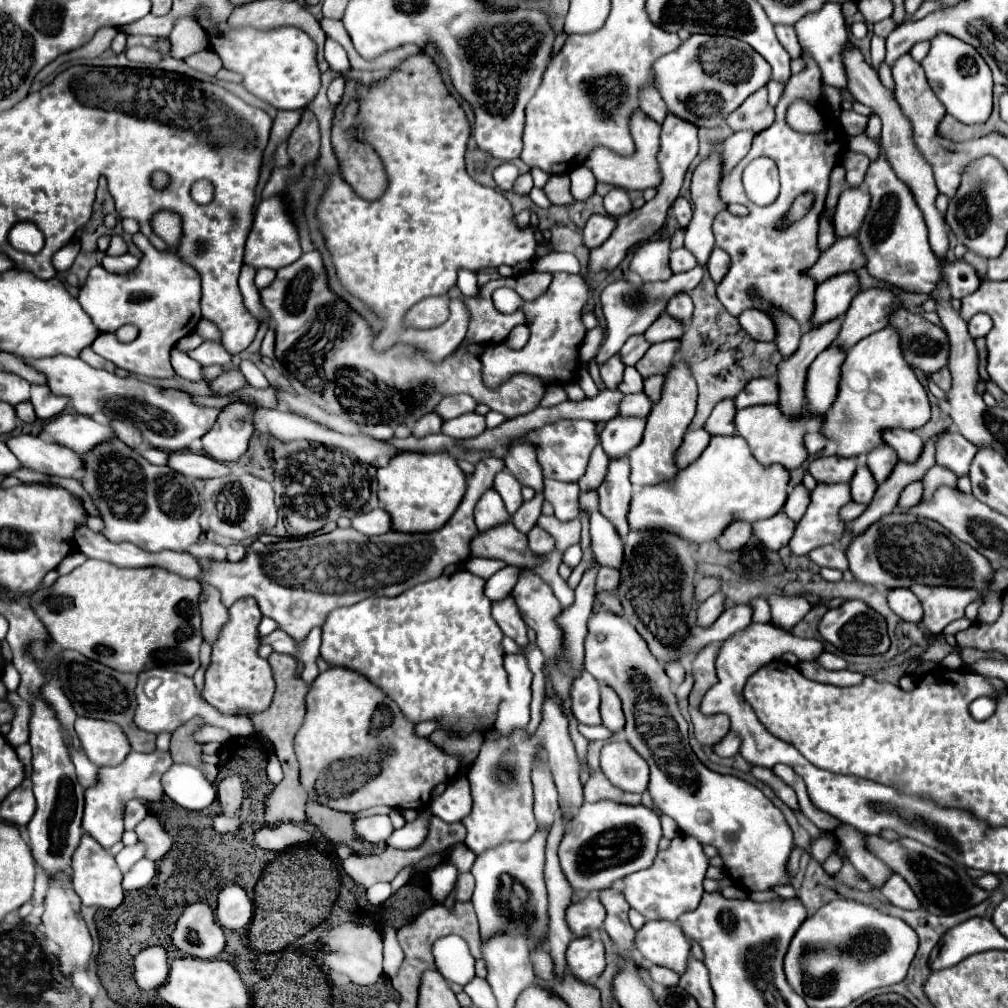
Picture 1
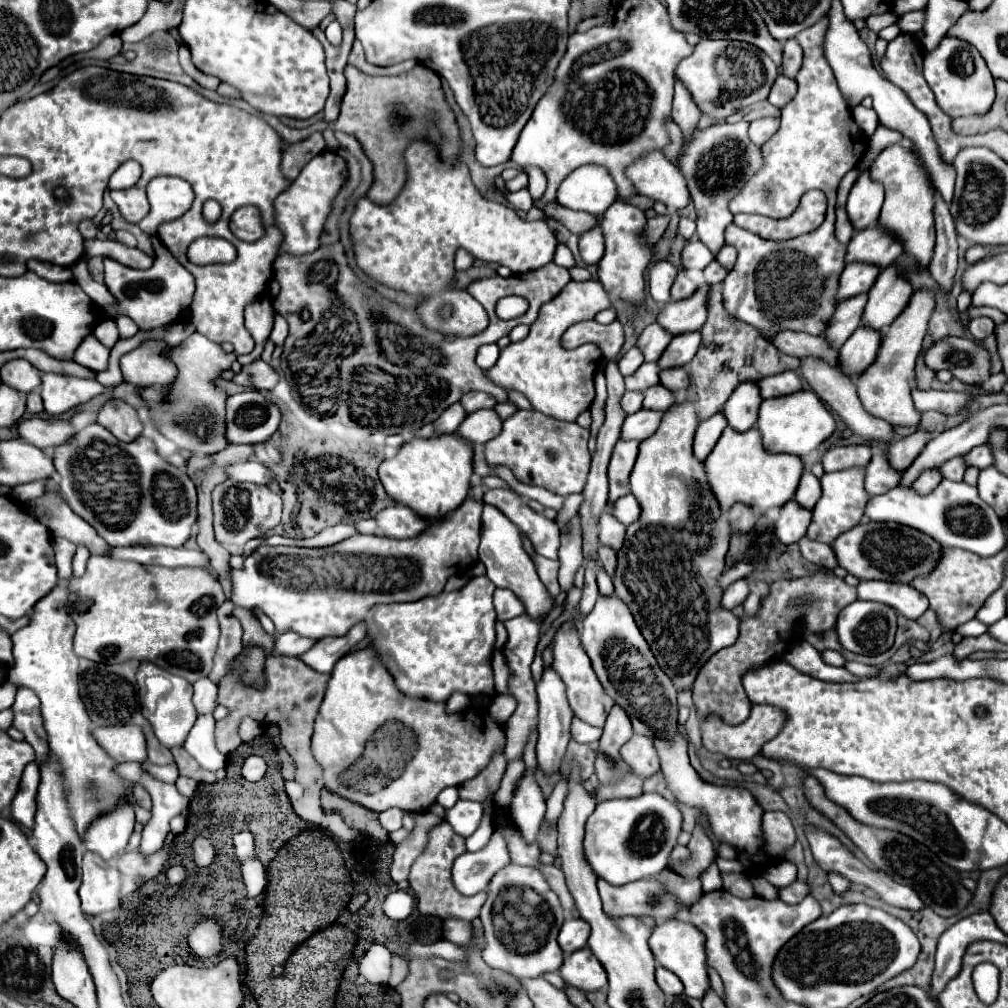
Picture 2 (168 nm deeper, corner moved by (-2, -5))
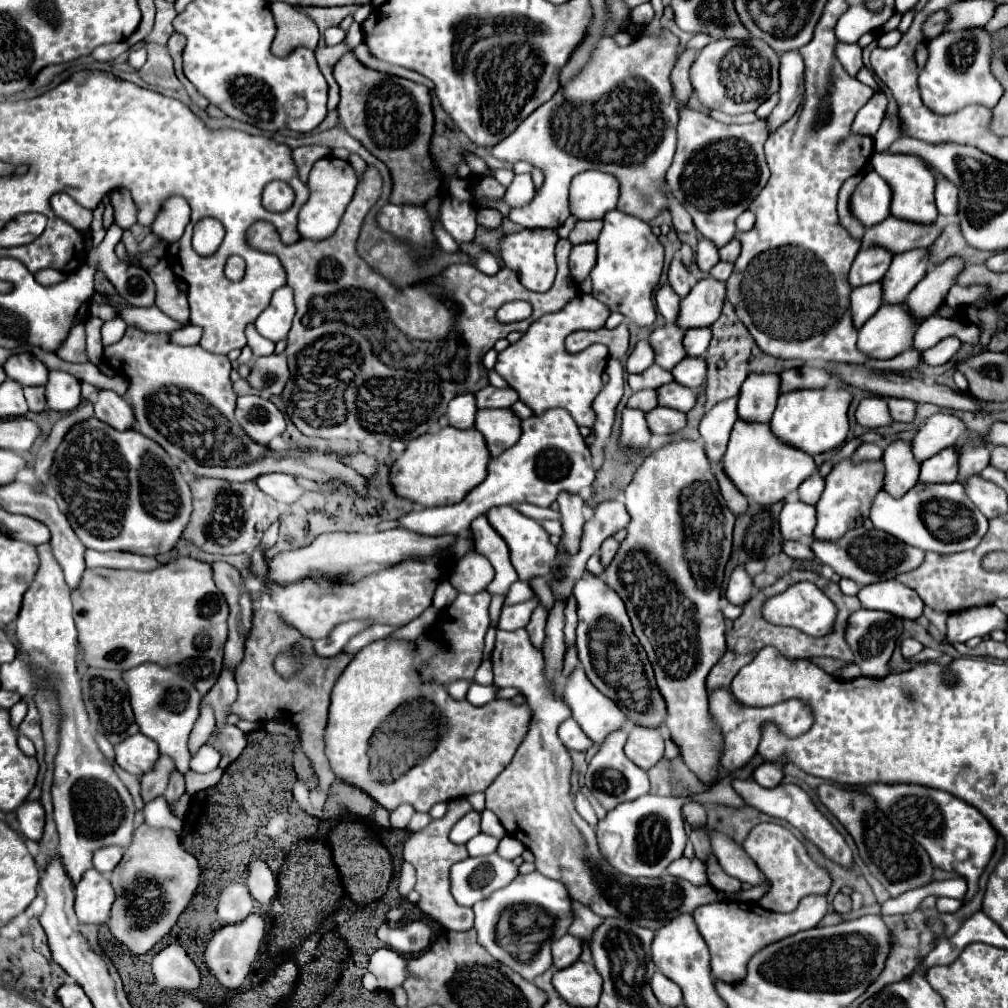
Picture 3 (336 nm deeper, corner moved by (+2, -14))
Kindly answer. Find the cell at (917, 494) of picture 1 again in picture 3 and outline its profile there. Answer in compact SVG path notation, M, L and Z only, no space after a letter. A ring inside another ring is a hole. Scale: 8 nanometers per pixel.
M947 448L921 464L921 482L955 482L959 468L959 450Z

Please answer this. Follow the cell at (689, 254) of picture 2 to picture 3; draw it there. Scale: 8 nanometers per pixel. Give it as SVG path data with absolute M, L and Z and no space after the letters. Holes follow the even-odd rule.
M701 238L699 244L697 244L697 254L695 254L695 260L697 260L697 266L705 272L709 272L717 262L719 262L719 250L717 246L707 240L707 238Z

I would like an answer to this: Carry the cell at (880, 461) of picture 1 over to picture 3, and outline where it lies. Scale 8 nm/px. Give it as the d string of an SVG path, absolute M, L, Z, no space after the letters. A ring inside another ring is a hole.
M933 414L927 420L925 428L919 428L917 436L913 438L913 454L917 462L931 458L945 448L951 448L955 442L961 440L961 434L965 434L965 430L967 428L963 420L955 414Z

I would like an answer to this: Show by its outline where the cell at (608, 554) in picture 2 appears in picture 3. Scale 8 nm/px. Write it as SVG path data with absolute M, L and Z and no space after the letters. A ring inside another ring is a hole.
M607 538L607 540L603 542L603 546L601 546L601 550L599 550L603 566L609 566L609 562L613 560L613 556L617 554L617 550L619 550L619 542L617 542L615 538Z

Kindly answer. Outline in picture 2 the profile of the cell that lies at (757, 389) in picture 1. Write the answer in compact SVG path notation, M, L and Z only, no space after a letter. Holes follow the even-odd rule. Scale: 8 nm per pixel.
M797 371L765 377L757 381L759 393L763 399L773 399L773 397L783 397L789 393L797 393L801 389L801 377L797 377Z

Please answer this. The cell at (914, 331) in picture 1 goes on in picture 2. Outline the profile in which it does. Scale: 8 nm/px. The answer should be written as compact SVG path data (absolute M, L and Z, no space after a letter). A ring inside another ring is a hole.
M943 337L935 341L925 351L923 361L931 371L947 369L955 379L967 385L981 383L989 377L991 367L989 353L977 341L963 337Z

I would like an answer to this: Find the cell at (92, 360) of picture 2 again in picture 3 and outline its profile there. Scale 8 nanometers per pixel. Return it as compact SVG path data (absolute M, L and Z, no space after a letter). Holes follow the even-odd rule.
M75 324L63 344L57 348L57 356L67 362L87 362L85 354L85 324Z

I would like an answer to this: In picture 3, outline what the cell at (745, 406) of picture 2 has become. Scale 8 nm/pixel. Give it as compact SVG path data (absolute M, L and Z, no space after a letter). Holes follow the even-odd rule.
M749 374L739 392L739 418L747 422L769 422L777 398L779 398L781 378L777 374Z

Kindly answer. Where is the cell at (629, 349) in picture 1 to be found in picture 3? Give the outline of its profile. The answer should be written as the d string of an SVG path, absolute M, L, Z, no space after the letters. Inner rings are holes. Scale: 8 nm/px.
M667 324L653 330L649 342L655 350L655 364L663 366L665 370L673 370L673 366L677 366L687 356L683 348L683 336L685 330L677 324Z

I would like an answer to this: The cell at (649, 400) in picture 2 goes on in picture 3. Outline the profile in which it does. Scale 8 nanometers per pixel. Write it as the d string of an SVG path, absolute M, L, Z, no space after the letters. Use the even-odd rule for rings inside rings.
M669 382L661 386L657 392L659 392L659 406L669 406L681 412L689 412L697 402L695 390L681 386L679 382Z

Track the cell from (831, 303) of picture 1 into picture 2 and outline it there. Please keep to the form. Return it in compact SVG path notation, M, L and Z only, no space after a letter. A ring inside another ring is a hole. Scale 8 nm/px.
M849 263L841 277L839 277L839 289L837 289L837 303L857 297L857 293L867 293L877 279L879 269L875 265L867 263Z

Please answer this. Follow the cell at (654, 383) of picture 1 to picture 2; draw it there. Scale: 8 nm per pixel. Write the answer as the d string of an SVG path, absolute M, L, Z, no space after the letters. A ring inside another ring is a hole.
M677 367L677 369L665 369L659 373L659 383L669 389L675 395L676 402L681 403L687 400L687 396L684 393L689 385L689 375L685 373L685 369Z

